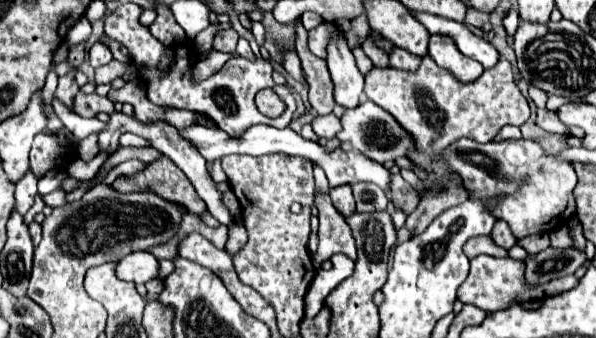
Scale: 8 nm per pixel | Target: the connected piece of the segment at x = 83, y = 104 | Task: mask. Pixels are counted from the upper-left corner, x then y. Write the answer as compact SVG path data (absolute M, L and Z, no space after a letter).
M78 92L78 96L74 96L72 112L78 114L78 116L82 116L82 118L94 118L98 112L112 114L114 112L114 104L108 98L98 96L96 92L94 94Z

